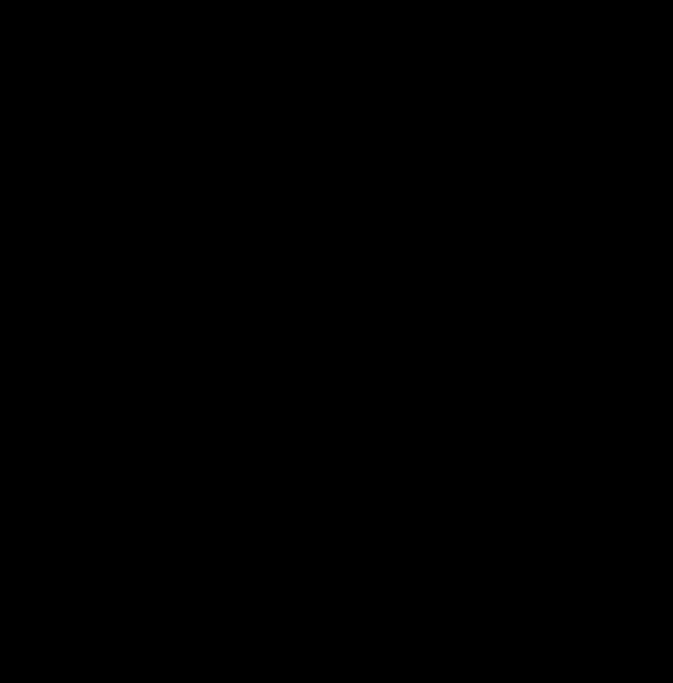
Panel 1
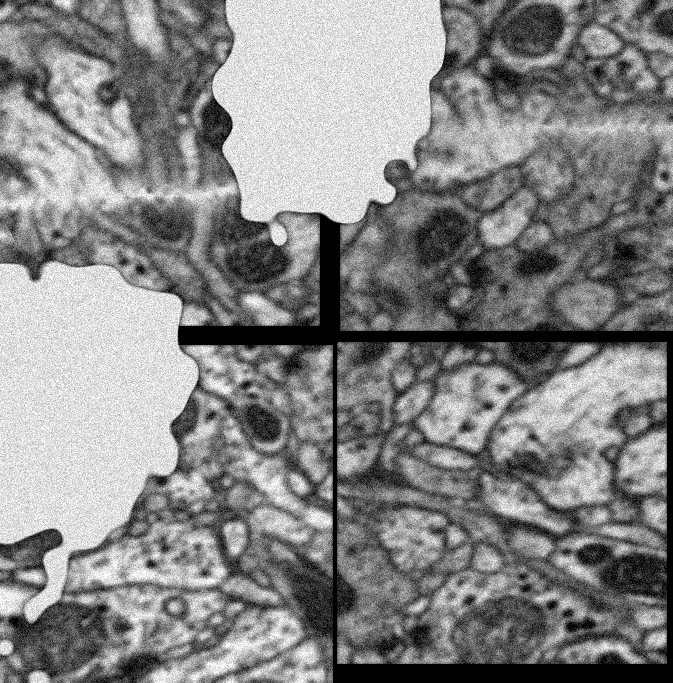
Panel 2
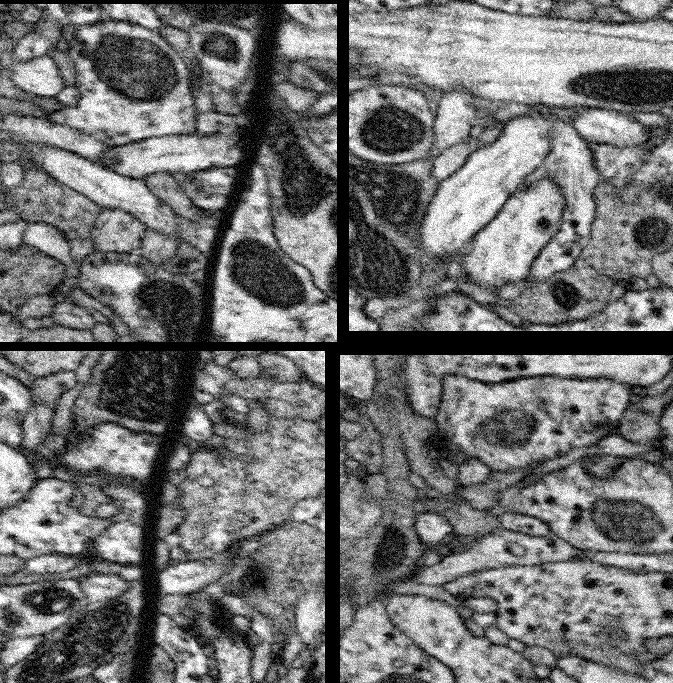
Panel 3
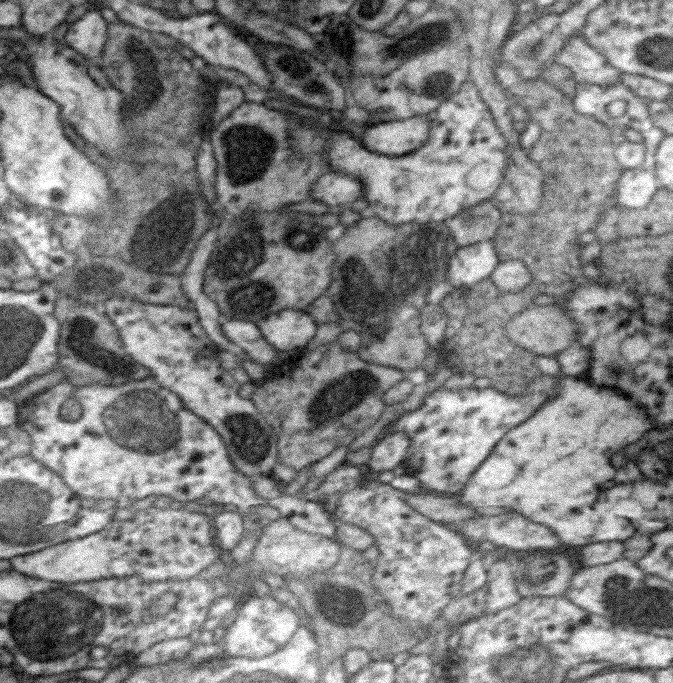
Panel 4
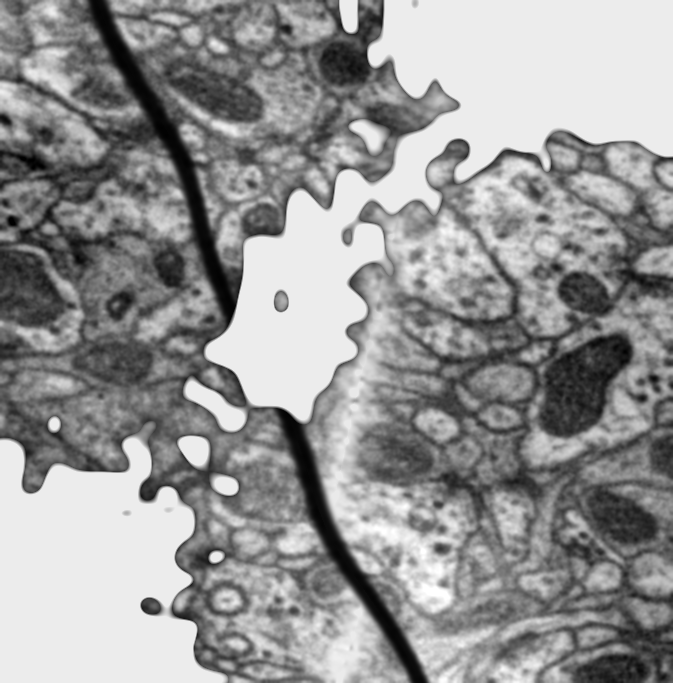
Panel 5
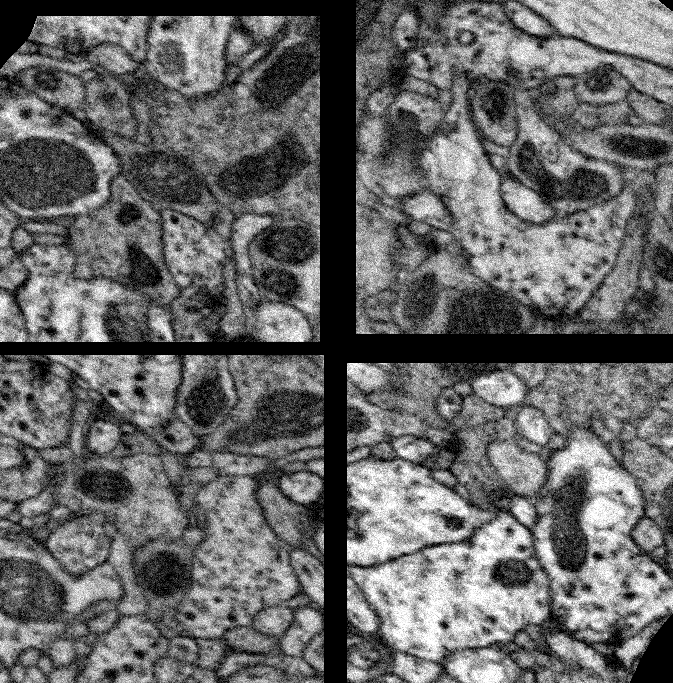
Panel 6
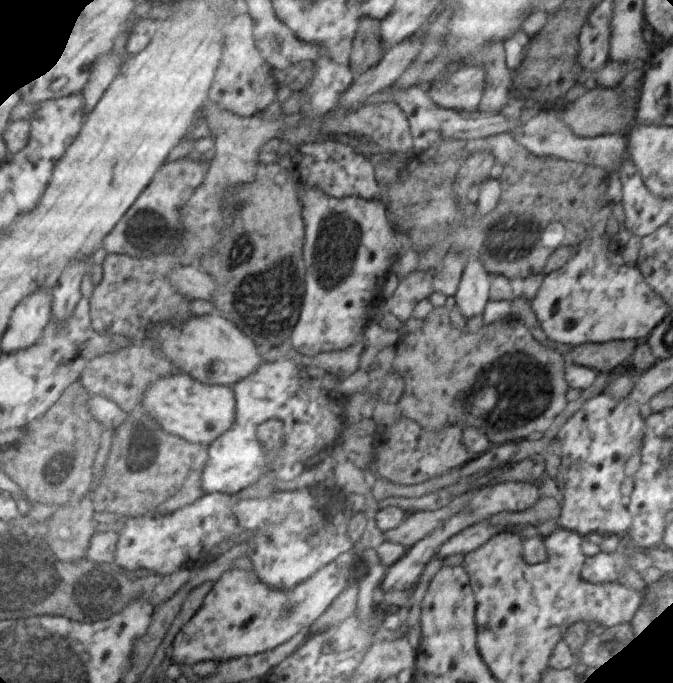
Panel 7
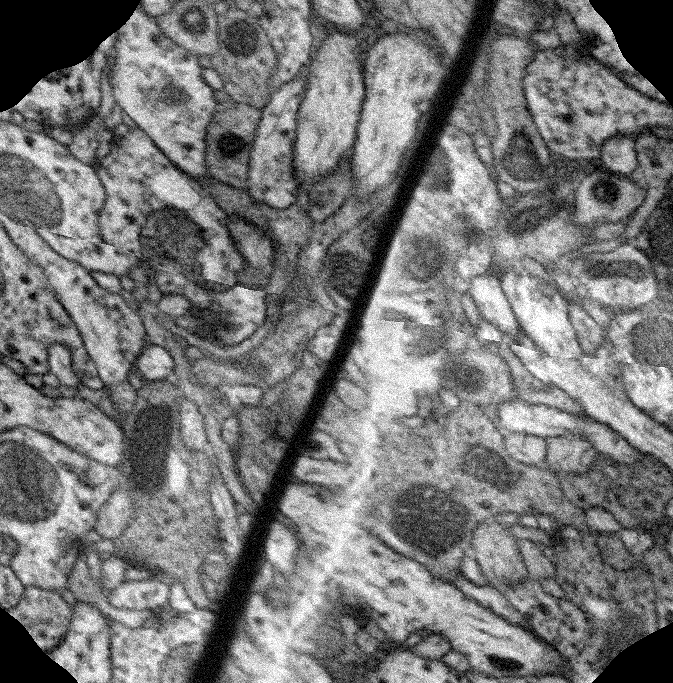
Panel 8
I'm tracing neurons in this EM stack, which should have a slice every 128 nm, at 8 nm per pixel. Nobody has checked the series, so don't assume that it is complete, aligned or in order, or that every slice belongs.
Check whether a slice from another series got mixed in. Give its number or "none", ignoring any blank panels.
none

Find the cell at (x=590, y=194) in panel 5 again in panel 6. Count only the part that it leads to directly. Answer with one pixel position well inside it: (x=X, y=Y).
(x=489, y=671)

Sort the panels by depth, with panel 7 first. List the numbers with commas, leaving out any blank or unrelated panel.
7, 3, 8, 2, 4, 6, 5

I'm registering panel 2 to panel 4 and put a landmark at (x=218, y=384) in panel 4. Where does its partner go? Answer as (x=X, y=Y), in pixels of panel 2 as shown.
(x=231, y=373)

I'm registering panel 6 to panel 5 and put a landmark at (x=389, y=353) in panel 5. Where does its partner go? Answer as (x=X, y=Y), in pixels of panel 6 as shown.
(x=402, y=411)

